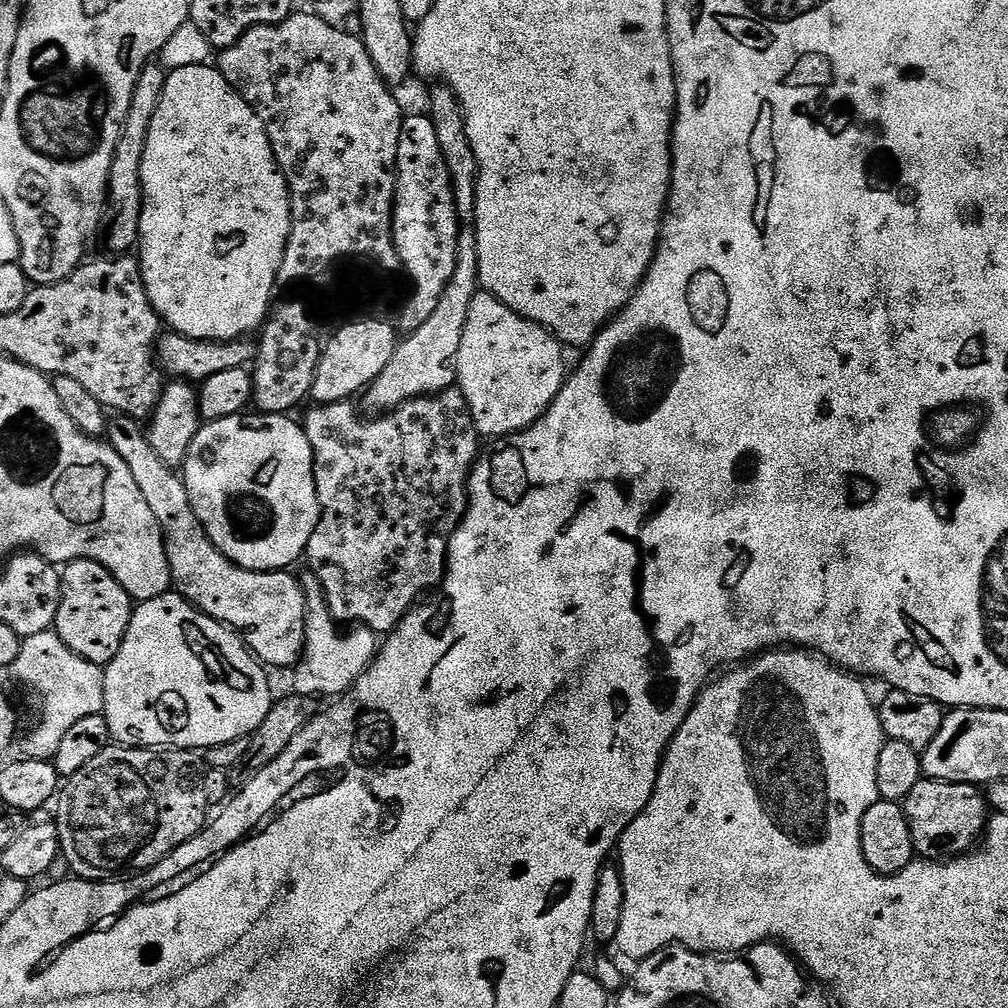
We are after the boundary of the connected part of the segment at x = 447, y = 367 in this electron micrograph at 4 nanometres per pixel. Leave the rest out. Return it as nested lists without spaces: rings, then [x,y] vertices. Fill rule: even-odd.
[[[464,226],[460,229],[460,249],[456,255],[454,278],[450,278],[446,290],[442,290],[442,302],[438,302],[434,314],[430,314],[430,318],[426,318],[418,330],[407,333],[397,343],[394,358],[390,358],[386,370],[382,370],[382,374],[378,374],[378,378],[363,393],[362,401],[366,407],[373,408],[373,413],[391,412],[408,400],[432,396],[456,384],[458,346],[462,346],[466,314],[470,314],[470,302],[474,302],[479,282],[476,229]]]

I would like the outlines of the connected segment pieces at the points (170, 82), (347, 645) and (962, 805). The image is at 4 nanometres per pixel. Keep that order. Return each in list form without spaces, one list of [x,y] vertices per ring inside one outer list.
[[[207,63],[173,68],[168,72],[166,86],[160,93],[158,110],[152,112],[150,130],[144,138],[140,181],[144,205],[138,225],[138,259],[146,294],[161,321],[171,331],[180,332],[192,340],[239,340],[251,337],[269,319],[270,309],[273,307],[272,291],[277,291],[278,270],[282,266],[282,258],[290,238],[292,196],[288,193],[288,183],[274,158],[274,150],[270,146],[270,138],[266,134],[262,118],[258,118],[251,106],[236,93],[234,86],[226,82],[219,67]]]
[[[305,576],[302,587],[306,597],[306,638],[304,653],[291,673],[291,691],[297,696],[339,698],[355,686],[358,678],[376,659],[378,636],[372,629],[363,626],[353,627],[353,632],[340,632],[341,625],[332,617],[328,602],[324,599],[324,589],[315,576]]]
[[[922,778],[918,786],[910,790],[902,807],[910,826],[913,849],[919,855],[921,852],[922,855],[929,856],[932,859],[929,861],[932,862],[963,856],[985,835],[990,819],[985,793],[975,784],[955,784]]]

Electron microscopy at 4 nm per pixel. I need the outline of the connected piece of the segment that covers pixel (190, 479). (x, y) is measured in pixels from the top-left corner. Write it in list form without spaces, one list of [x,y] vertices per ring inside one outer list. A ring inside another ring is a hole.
[[[241,414],[207,421],[198,430],[182,465],[184,485],[198,522],[210,534],[214,546],[238,566],[255,572],[291,569],[296,559],[308,551],[310,534],[320,521],[320,503],[314,482],[314,462],[310,442],[303,427],[287,415]]]

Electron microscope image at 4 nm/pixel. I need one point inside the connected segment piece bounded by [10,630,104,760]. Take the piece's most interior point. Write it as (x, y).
(68, 688)

